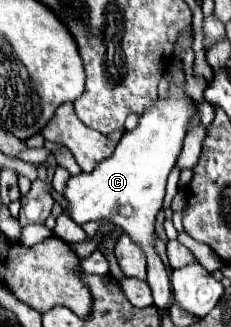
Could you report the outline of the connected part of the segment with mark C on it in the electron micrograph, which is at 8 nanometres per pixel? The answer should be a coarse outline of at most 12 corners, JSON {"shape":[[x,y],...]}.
{"shape":[[183,85],[109,159],[71,175],[77,225],[109,219],[147,255],[155,307],[171,281],[155,217],[191,115]]}

